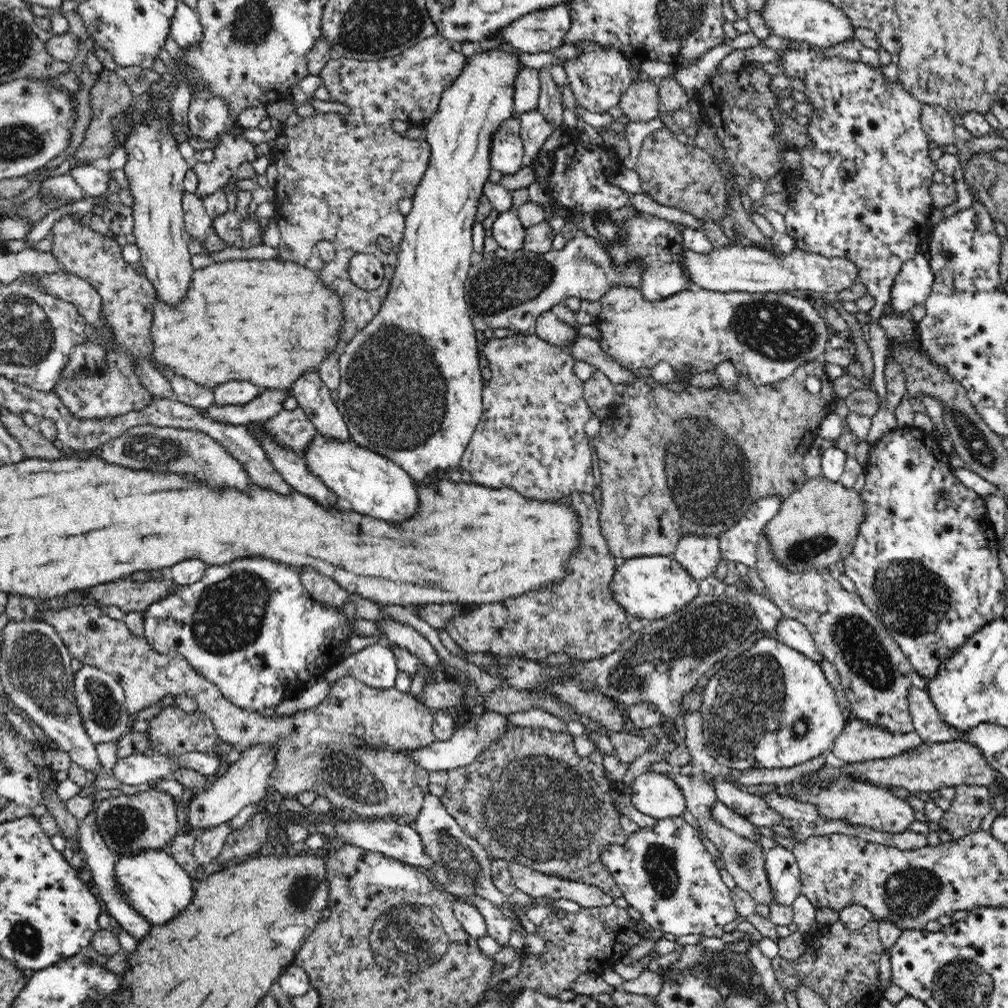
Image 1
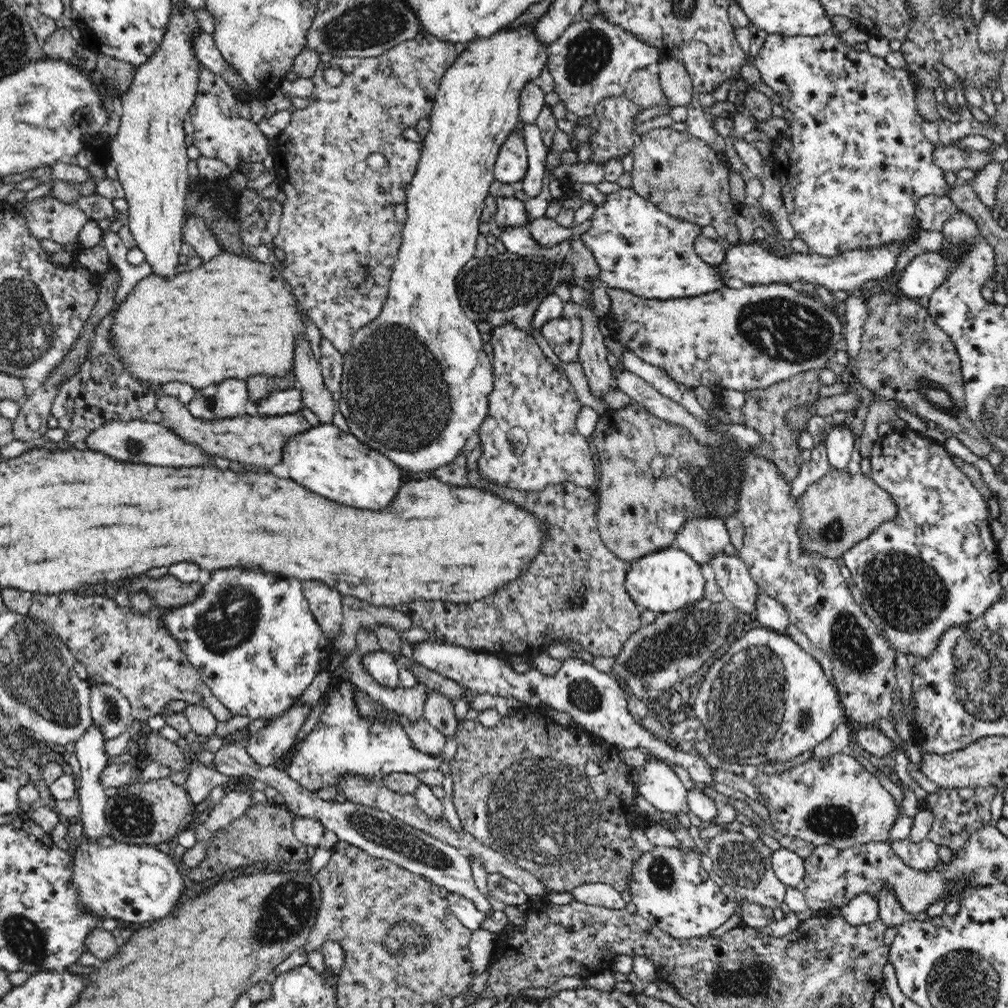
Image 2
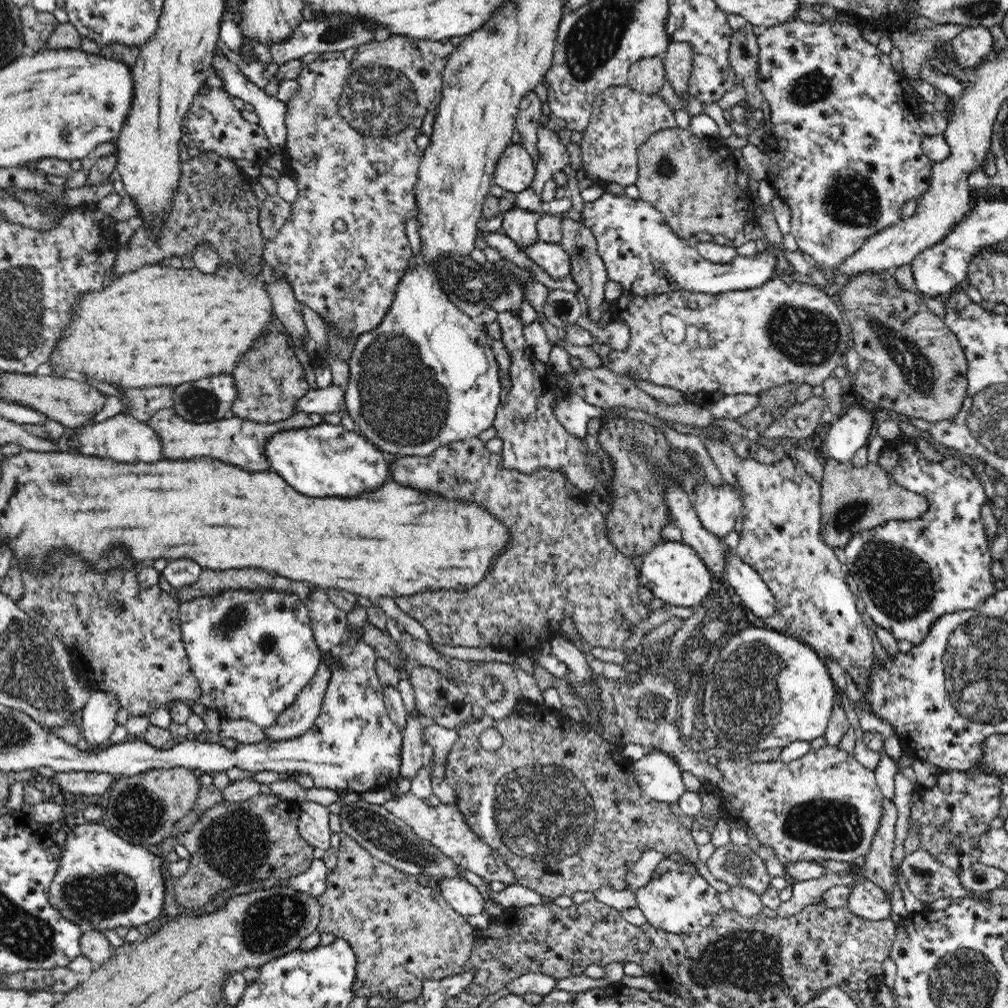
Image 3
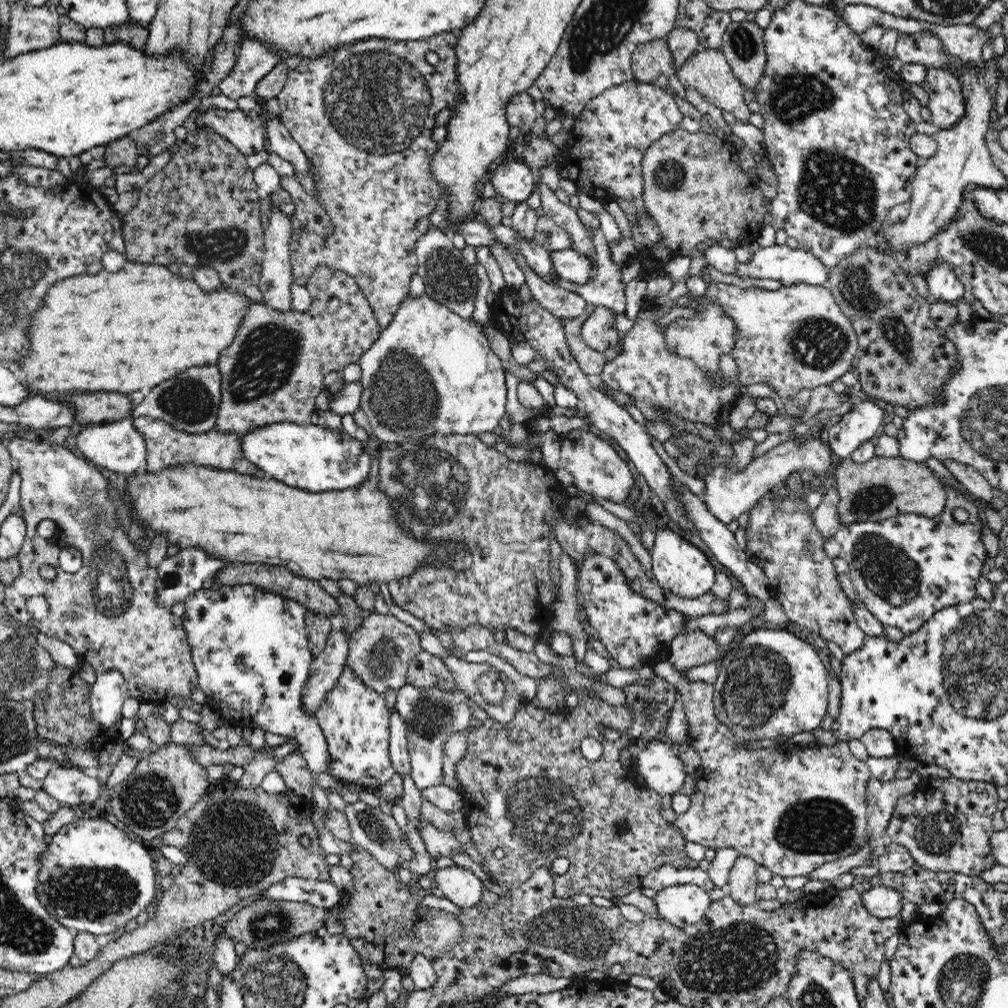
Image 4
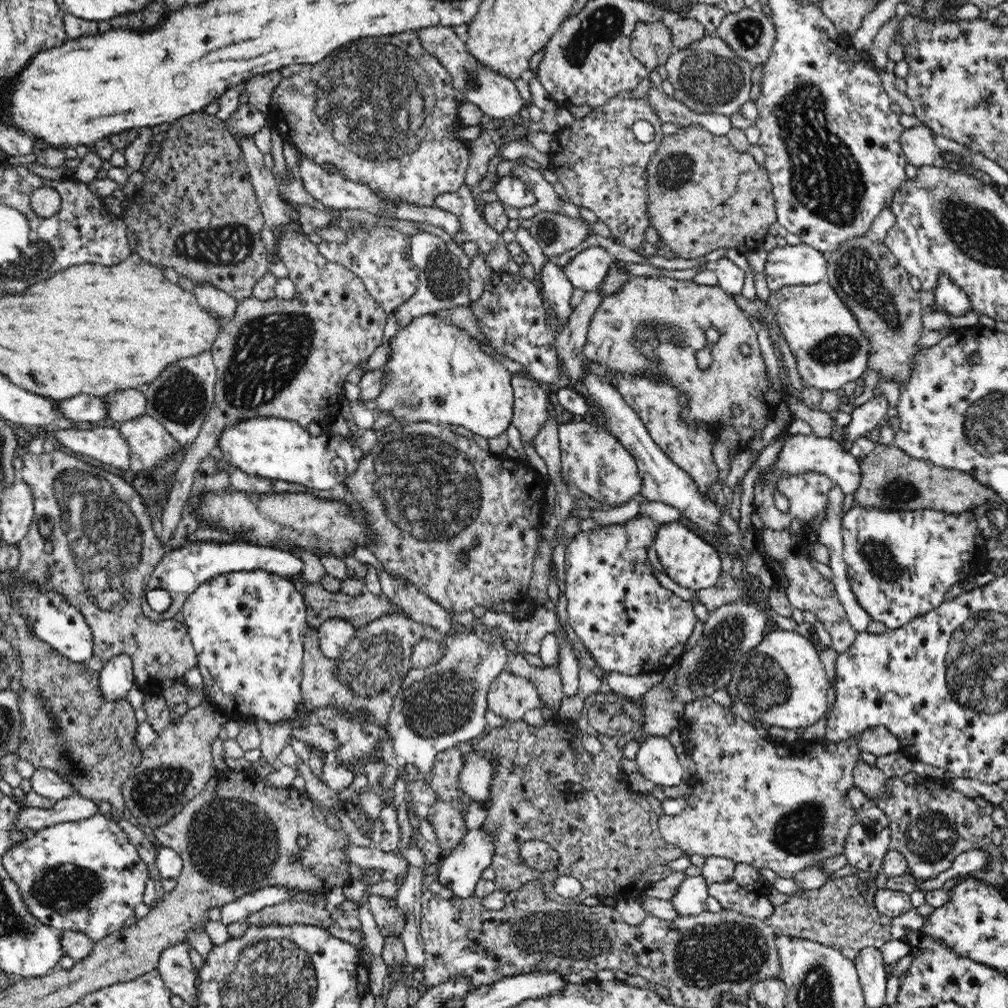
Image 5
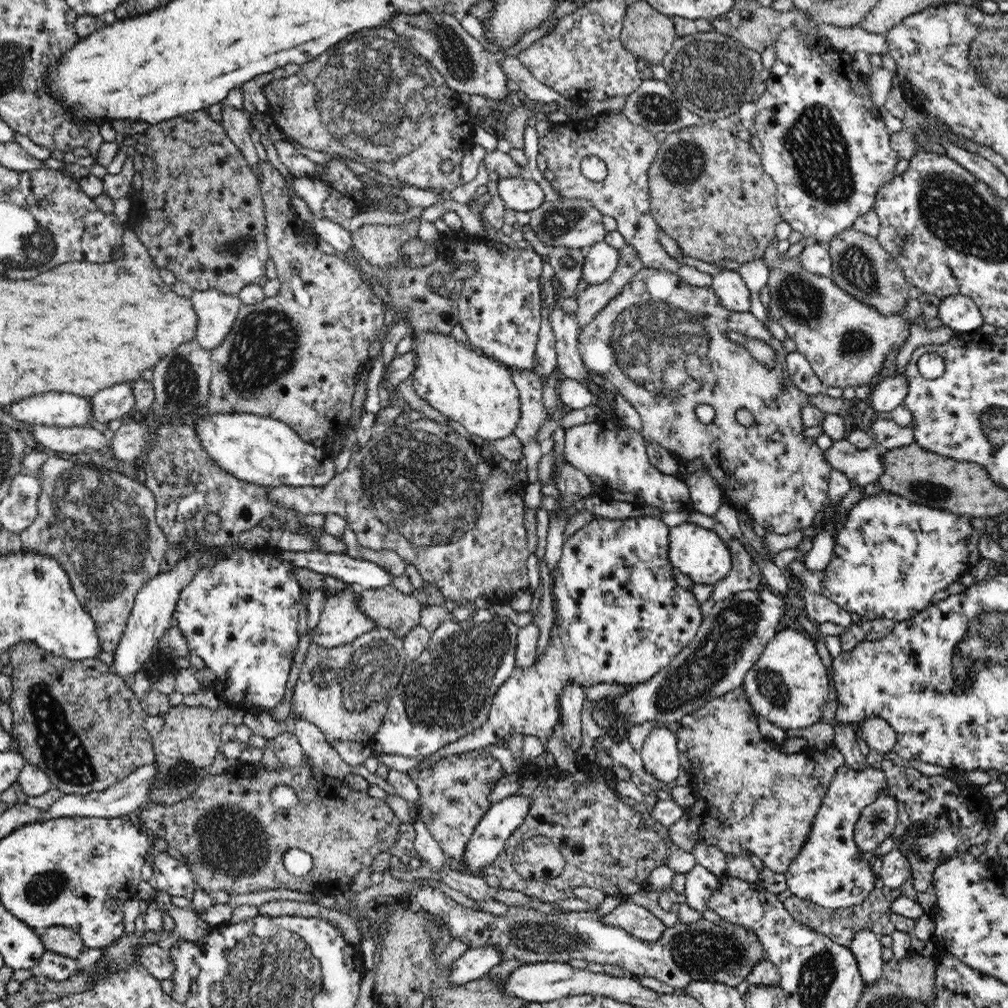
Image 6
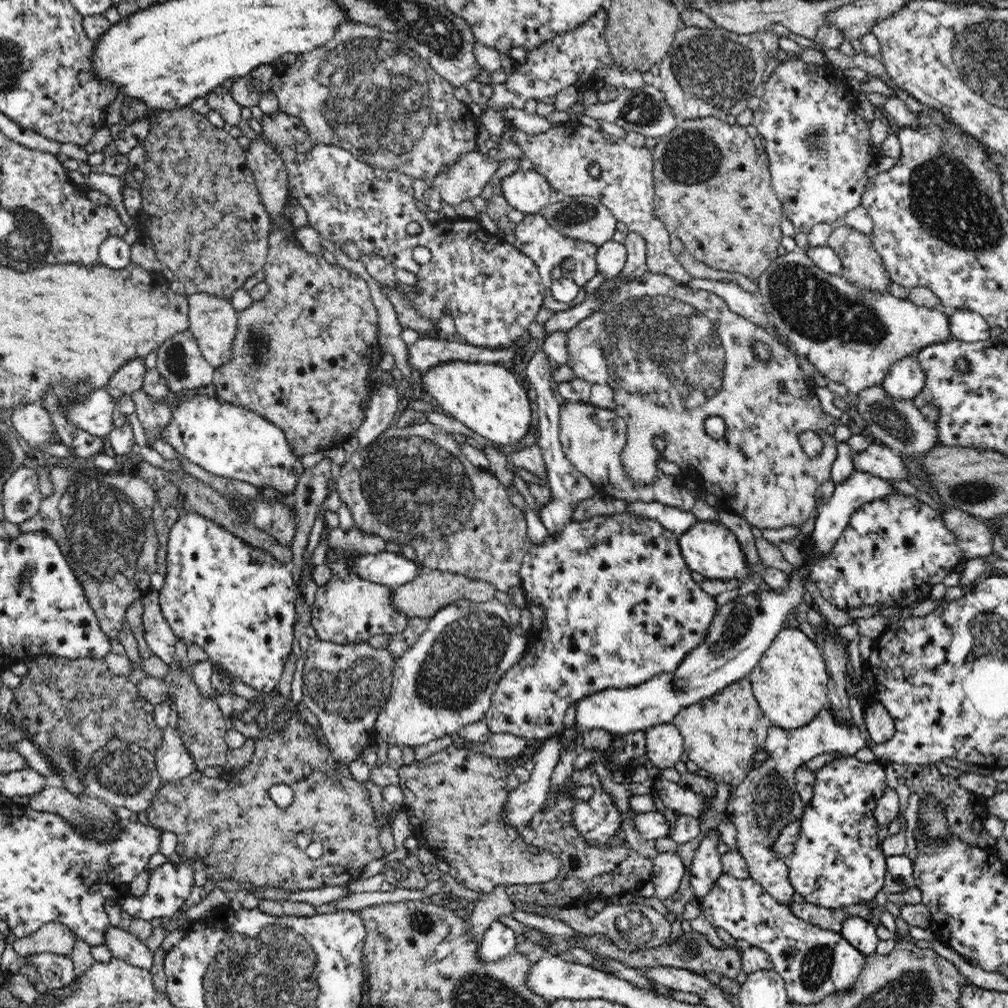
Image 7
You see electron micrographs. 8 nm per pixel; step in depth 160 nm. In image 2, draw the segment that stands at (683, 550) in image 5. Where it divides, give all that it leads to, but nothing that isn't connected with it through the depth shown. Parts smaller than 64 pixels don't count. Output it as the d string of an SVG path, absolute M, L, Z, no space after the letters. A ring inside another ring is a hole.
M675 546L660 550L628 563L624 587L640 610L651 610L657 615L695 605L705 596L702 569L692 558Z

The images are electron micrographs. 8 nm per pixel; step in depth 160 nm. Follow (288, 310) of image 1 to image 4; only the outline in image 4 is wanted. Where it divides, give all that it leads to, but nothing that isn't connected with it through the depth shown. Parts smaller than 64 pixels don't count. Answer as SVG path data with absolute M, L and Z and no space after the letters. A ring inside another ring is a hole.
M126 261L123 268L117 272L109 272L102 269L95 275L78 275L65 278L52 286L46 294L44 300L44 308L40 308L40 312L34 314L34 324L32 330L27 332L31 342L31 351L27 357L23 358L20 366L26 370L27 382L37 390L42 392L119 392L130 395L136 391L147 391L158 386L165 380L178 376L180 372L192 368L192 366L206 366L206 364L218 364L220 352L232 344L232 340L238 334L238 328L242 324L242 318L246 314L248 308L254 300L240 294L237 290L233 290L231 286L222 284L216 290L210 292L202 292L200 285L194 279L184 280L180 273L172 273L167 265L154 263L133 263Z

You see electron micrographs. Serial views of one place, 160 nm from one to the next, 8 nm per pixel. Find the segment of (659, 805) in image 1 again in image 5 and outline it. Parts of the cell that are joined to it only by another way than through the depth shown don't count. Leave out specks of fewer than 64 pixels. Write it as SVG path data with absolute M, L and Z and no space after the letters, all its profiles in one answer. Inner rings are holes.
M648 736L639 744L635 761L637 771L657 786L674 786L685 770L683 756L665 736Z

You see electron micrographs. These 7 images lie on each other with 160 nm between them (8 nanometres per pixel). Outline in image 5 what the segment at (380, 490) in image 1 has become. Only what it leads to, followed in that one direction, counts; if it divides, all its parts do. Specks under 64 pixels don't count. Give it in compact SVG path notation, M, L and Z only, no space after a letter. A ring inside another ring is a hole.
M256 417L230 425L221 432L217 446L221 457L246 474L304 485L316 491L344 484L359 465L353 444L344 434L324 430L312 436L297 422L276 417Z

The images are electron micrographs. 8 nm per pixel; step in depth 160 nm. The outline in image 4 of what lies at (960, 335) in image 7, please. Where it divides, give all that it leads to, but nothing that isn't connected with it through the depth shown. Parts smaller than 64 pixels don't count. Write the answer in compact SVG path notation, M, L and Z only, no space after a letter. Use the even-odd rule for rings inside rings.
M943 258L934 260L926 274L923 275L929 290L931 300L944 301L955 304L967 296L965 286L954 274L952 265Z

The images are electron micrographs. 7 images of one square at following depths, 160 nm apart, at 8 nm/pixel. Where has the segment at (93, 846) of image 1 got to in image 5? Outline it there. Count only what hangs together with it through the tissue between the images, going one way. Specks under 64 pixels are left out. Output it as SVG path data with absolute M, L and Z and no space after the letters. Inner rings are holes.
M116 656L103 664L98 673L102 701L119 701L134 688L132 662L128 656Z

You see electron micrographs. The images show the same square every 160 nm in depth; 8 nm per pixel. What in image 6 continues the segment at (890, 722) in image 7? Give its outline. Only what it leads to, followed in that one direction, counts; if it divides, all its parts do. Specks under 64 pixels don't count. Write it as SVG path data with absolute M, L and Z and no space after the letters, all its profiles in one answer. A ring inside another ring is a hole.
M868 717L861 722L858 730L874 754L889 753L896 744L896 731L882 717Z

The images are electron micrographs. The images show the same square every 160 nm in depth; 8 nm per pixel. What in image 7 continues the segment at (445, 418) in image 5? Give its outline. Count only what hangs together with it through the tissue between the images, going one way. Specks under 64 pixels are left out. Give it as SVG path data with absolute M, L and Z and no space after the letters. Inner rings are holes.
M448 360L428 368L420 377L422 388L444 413L494 444L509 448L510 444L520 442L526 433L531 432L535 422L530 411L532 402L508 365Z

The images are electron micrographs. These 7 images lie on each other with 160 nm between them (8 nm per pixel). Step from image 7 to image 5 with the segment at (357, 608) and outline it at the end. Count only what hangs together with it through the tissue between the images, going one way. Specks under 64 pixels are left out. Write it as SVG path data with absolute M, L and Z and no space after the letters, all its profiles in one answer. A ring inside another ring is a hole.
M335 618L325 620L317 629L321 652L329 661L335 661L344 656L356 628L344 619Z

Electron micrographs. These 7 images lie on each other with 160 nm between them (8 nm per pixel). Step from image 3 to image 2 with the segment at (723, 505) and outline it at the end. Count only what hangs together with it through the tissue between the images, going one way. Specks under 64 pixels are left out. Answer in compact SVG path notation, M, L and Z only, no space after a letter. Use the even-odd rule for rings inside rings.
M696 518L690 520L683 525L683 528L680 528L675 539L675 547L686 552L692 560L700 565L700 568L709 565L716 556L720 556L727 544L731 544L731 541L726 524L724 520L717 520L716 518Z

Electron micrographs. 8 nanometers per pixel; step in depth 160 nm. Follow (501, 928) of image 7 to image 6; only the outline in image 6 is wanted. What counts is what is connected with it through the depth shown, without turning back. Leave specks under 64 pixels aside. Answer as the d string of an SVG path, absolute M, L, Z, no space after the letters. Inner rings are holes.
M494 947L467 949L450 967L450 985L459 987L488 974L490 968L498 966L502 961L500 951Z

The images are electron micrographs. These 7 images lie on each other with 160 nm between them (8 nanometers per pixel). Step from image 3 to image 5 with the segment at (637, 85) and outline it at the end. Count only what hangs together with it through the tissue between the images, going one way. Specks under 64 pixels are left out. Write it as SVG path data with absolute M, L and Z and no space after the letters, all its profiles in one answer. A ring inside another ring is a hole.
M636 23L631 34L631 55L635 62L642 64L651 73L666 66L675 51L672 34L664 23Z

